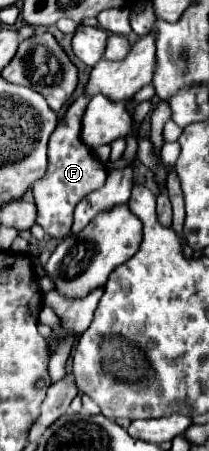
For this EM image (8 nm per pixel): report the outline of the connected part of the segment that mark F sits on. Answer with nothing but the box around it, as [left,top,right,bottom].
[31,94,107,240]

